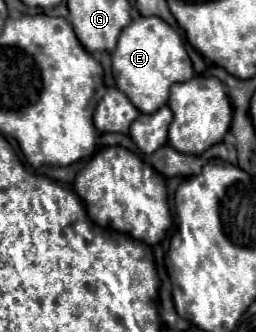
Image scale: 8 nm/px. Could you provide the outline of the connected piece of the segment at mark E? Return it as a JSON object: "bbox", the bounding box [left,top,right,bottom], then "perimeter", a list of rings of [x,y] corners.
{"bbox":[111,16,194,114],"perimeter":[[[140,16],[132,20],[122,30],[118,46],[111,53],[111,57],[116,86],[144,114],[152,114],[168,102],[172,84],[188,82],[188,78],[194,76],[194,68],[186,54],[180,34],[156,16]]]}

